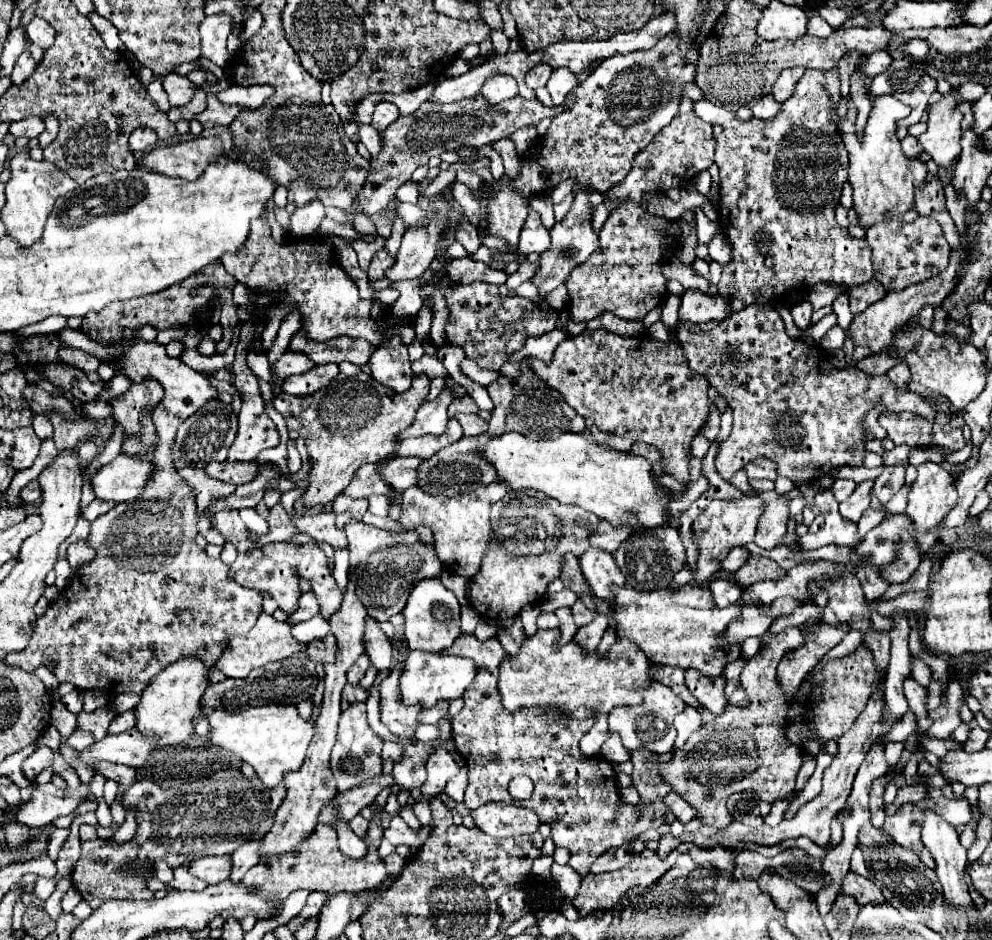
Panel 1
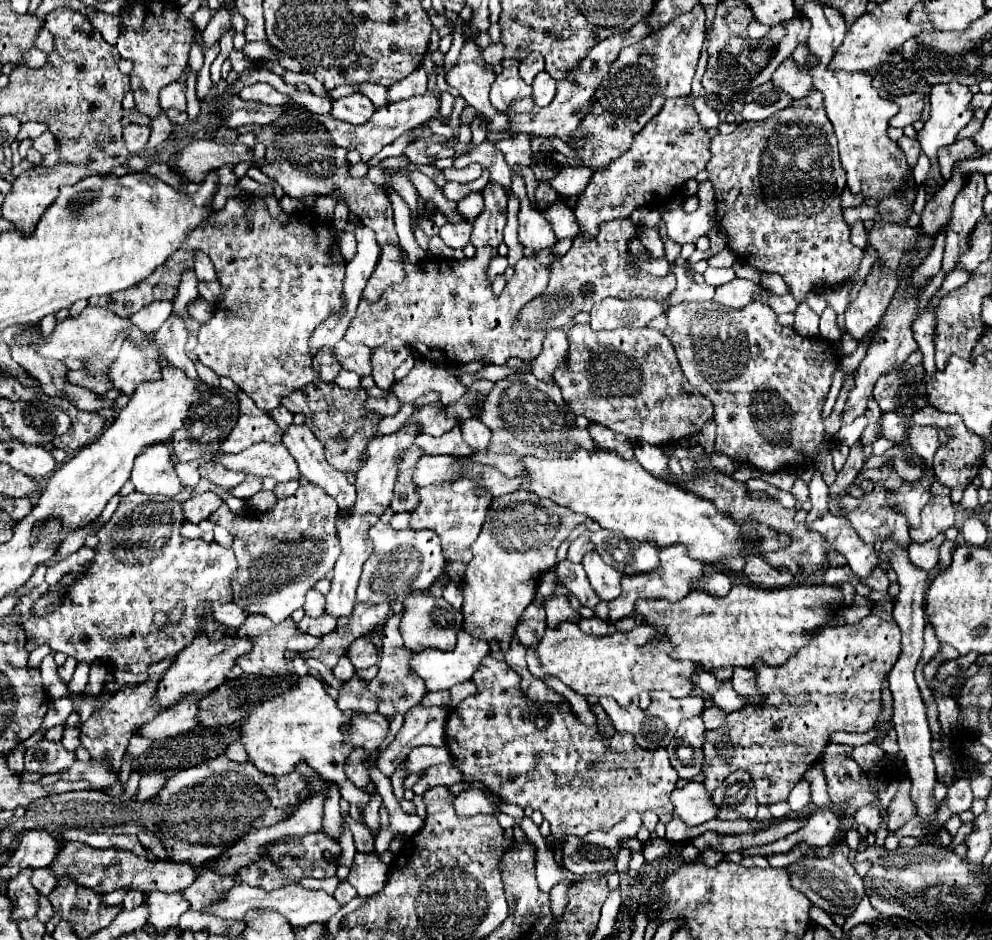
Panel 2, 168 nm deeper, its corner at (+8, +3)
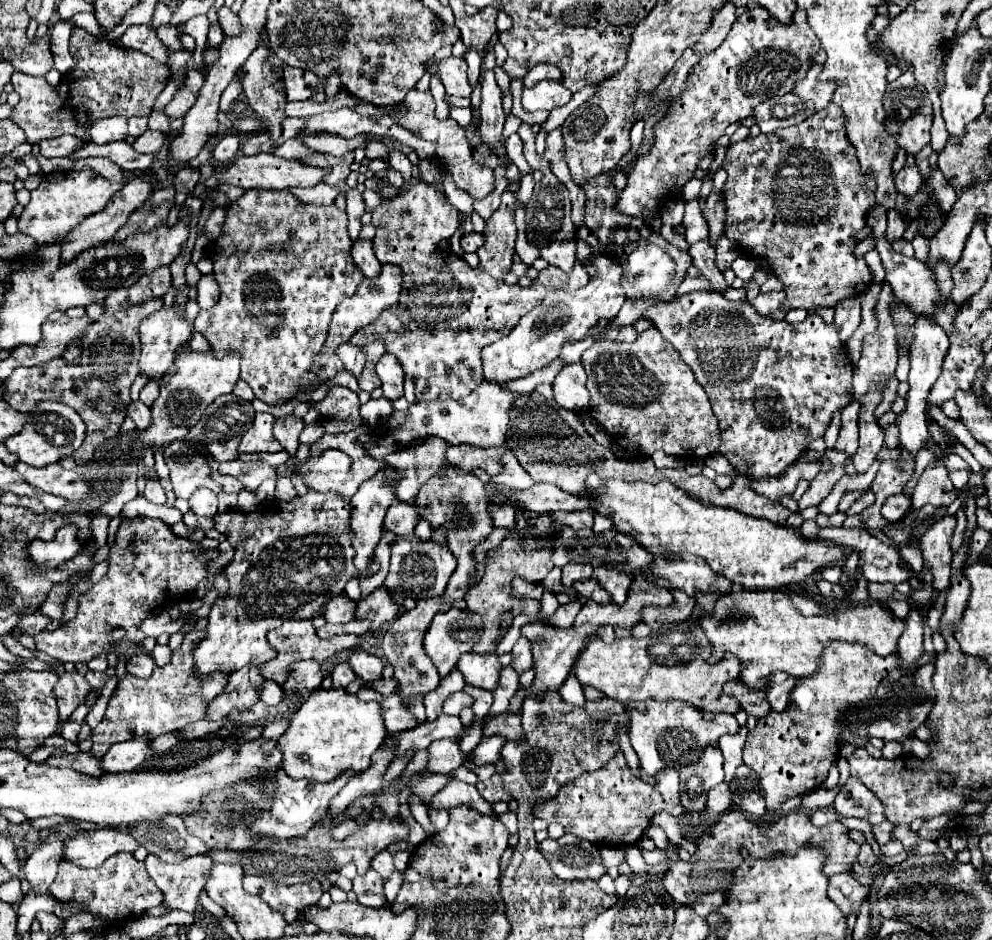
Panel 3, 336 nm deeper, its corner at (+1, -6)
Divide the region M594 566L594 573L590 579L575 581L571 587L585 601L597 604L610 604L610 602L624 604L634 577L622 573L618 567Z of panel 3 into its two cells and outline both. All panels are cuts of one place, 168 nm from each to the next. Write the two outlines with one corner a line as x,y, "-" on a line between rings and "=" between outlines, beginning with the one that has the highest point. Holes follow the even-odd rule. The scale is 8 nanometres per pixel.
608,565
594,566
593,577
611,595
612,602
618,605
624,604
634,577
627,573
622,573
618,567
611,568
=
593,576
585,581
575,581
572,586
580,598
584,598
585,601
593,601
597,604
610,604
612,602
611,595
599,585
597,579

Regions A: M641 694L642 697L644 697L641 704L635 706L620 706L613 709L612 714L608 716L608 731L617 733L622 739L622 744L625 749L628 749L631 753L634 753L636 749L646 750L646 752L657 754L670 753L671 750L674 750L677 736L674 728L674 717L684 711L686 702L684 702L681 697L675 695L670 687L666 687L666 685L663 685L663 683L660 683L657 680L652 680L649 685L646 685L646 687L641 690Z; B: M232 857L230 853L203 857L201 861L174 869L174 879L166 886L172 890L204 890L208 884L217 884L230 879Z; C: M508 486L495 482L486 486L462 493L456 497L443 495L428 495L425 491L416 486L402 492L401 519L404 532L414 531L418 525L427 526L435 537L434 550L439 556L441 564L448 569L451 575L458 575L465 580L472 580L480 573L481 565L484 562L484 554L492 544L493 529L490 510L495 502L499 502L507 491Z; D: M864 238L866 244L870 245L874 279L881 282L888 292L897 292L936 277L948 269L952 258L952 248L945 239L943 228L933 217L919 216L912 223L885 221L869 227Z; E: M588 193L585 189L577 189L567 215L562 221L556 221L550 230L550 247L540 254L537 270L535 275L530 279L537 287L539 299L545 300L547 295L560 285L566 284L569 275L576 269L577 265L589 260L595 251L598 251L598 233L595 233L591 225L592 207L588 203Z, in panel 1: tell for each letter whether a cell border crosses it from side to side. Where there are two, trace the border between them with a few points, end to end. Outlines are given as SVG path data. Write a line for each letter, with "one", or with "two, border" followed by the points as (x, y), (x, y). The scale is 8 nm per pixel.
A: one
B: two, border (190, 864), (190, 871), (207, 884)
C: one
D: one
E: one

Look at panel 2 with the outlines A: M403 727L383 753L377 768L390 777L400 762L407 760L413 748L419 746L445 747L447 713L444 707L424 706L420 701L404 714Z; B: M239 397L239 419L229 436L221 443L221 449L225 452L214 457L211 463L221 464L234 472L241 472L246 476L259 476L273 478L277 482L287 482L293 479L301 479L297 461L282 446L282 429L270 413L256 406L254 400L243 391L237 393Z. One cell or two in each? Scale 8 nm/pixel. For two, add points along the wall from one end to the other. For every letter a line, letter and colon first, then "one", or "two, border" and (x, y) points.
A: one
B: two, border (281, 443), (261, 441), (237, 453), (225, 453)

